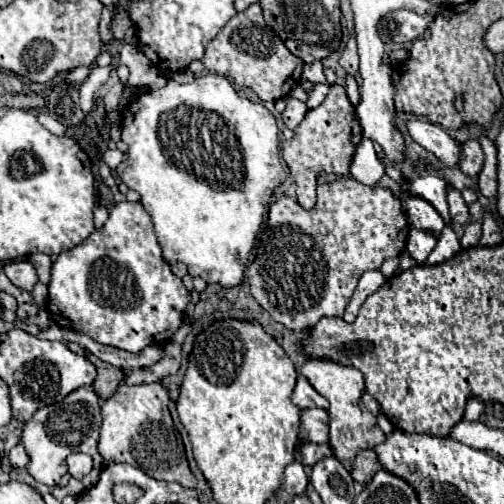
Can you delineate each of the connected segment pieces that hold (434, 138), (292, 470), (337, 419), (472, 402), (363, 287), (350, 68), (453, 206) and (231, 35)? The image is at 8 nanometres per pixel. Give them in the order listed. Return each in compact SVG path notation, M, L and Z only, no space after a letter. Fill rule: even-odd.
M410 118L406 120L406 128L408 134L414 138L414 142L418 142L428 152L436 154L440 162L444 162L442 166L454 166L460 160L460 142L450 138L440 126L428 120Z
M294 460L292 464L286 466L286 472L284 472L284 482L282 482L282 488L296 496L296 494L304 494L306 492L306 486L308 486L308 476L304 472L304 466Z
M306 358L306 362L302 364L302 368L298 372L300 372L300 376L308 378L312 388L330 402L330 410L328 410L328 414L330 414L330 446L334 450L334 456L348 470L350 470L350 462L354 460L354 456L360 450L372 448L386 440L384 432L376 424L376 416L362 402L364 376L360 374L360 370L356 370L354 366L340 366L326 358Z
M470 398L468 404L466 404L464 418L466 420L480 420L482 414L484 414L484 402L480 398Z
M368 270L368 272L364 272L362 278L360 278L360 282L358 282L358 286L356 286L354 296L350 298L350 304L346 306L346 312L344 312L342 318L346 322L354 322L356 316L358 316L358 310L364 304L364 300L370 294L374 294L386 281L387 278L384 278L384 274L380 270Z
M354 34L348 38L342 56L340 56L340 66L348 72L348 74L356 74L358 72L358 52L356 52L356 38Z
M448 186L448 190L446 190L446 200L448 200L448 206L450 206L452 222L464 224L464 222L468 220L468 206L466 206L466 202L462 200L462 194L460 194L454 186Z
M258 4L248 6L244 12L238 12L220 34L208 42L204 54L204 66L212 74L222 74L234 78L238 84L250 88L262 102L274 102L286 94L300 82L304 62L294 56L278 38L274 30L264 24L262 10ZM298 68L298 78L296 78Z

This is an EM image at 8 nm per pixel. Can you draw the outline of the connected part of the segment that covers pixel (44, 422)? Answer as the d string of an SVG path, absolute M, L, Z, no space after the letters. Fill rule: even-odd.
M78 388L64 402L40 408L22 430L22 444L28 450L28 474L44 486L58 486L60 478L68 472L66 456L74 452L84 452L96 456L98 430L100 430L100 398L92 388Z

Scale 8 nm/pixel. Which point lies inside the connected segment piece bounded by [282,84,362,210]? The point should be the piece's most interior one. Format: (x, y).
(325, 141)

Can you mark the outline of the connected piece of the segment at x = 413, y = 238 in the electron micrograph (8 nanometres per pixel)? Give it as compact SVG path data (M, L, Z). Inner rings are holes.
M410 230L406 250L410 252L412 258L416 258L418 262L424 262L424 260L428 258L428 254L434 250L436 242L438 242L436 236L432 236L432 234L428 234L428 232L422 232L422 230Z

